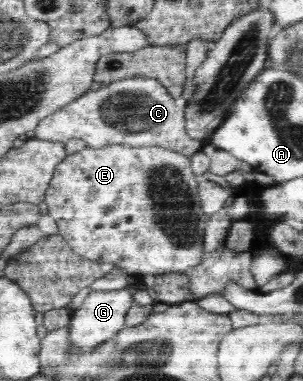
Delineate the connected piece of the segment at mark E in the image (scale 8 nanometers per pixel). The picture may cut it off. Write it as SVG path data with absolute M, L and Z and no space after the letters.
M119 144L103 148L85 147L80 152L68 155L53 172L49 188L46 190L45 203L48 206L48 214L54 217L61 235L65 242L79 255L87 260L98 263L113 264L124 269L130 275L143 274L167 274L167 273L188 273L189 270L197 267L203 262L203 256L207 253L203 250L203 238L209 215L205 214L198 196L198 177L193 174L190 159L183 154L172 152L166 148L156 145L145 147L131 147L130 145Z

